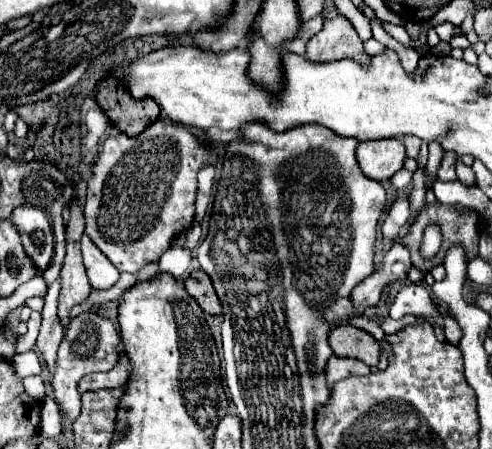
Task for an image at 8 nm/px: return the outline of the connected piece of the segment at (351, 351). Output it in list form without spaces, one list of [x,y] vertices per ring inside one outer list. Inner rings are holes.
[[[350,323],[334,327],[328,335],[328,345],[332,347],[334,355],[354,357],[354,359],[364,361],[370,367],[376,365],[378,359],[380,359],[378,341],[370,333],[360,331],[356,327],[352,327]]]

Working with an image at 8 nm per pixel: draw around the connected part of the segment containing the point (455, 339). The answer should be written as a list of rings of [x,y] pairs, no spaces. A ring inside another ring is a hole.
[[[444,315],[444,334],[449,343],[458,345],[462,331],[453,317]]]

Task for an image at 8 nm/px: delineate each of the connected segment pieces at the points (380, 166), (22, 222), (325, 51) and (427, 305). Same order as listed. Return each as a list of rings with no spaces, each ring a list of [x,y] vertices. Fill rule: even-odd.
[[[378,139],[358,143],[358,165],[368,179],[388,181],[406,159],[406,149],[400,139]]]
[[[20,205],[12,211],[10,221],[18,229],[22,245],[34,259],[36,267],[44,271],[54,255],[54,233],[46,213],[32,205]]]
[[[338,15],[334,19],[326,19],[324,27],[318,35],[314,35],[308,45],[306,45],[306,59],[316,61],[316,63],[326,63],[326,61],[336,61],[352,57],[358,59],[358,63],[368,63],[370,55],[364,53],[362,41],[352,27],[352,23]]]
[[[406,285],[400,289],[394,305],[390,307],[390,317],[392,319],[400,319],[404,315],[414,315],[414,317],[422,317],[422,319],[436,319],[440,317],[436,311],[436,305],[430,297],[430,291],[424,285]]]

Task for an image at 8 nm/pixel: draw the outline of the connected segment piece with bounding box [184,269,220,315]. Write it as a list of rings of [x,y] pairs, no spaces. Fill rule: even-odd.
[[[196,269],[190,273],[190,277],[184,281],[184,287],[186,291],[198,301],[198,305],[210,313],[210,315],[220,315],[220,301],[218,301],[218,295],[212,287],[212,281],[210,277],[202,271],[202,269]]]

